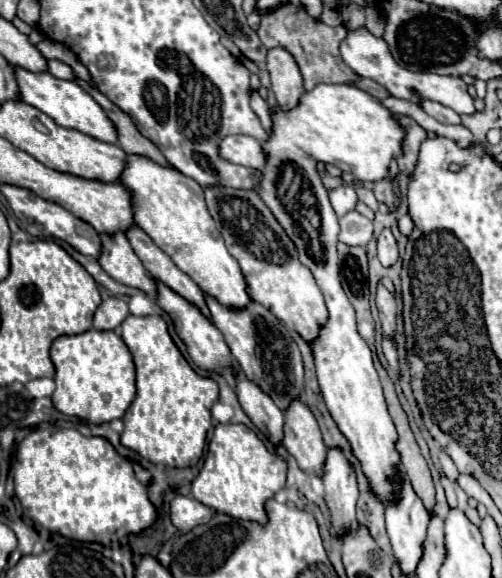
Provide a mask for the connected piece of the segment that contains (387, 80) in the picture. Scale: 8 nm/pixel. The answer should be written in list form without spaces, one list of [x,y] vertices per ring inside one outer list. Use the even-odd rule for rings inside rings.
[[[366,27],[360,29],[348,29],[346,39],[340,43],[340,55],[344,63],[354,69],[358,75],[374,79],[376,83],[384,85],[392,97],[404,99],[410,103],[420,103],[422,97],[442,103],[444,107],[454,109],[456,113],[474,113],[474,103],[468,93],[468,85],[460,77],[450,77],[450,75],[432,75],[432,73],[414,73],[408,71],[406,67],[400,67],[396,59],[392,59],[390,47],[382,37],[374,37]]]

